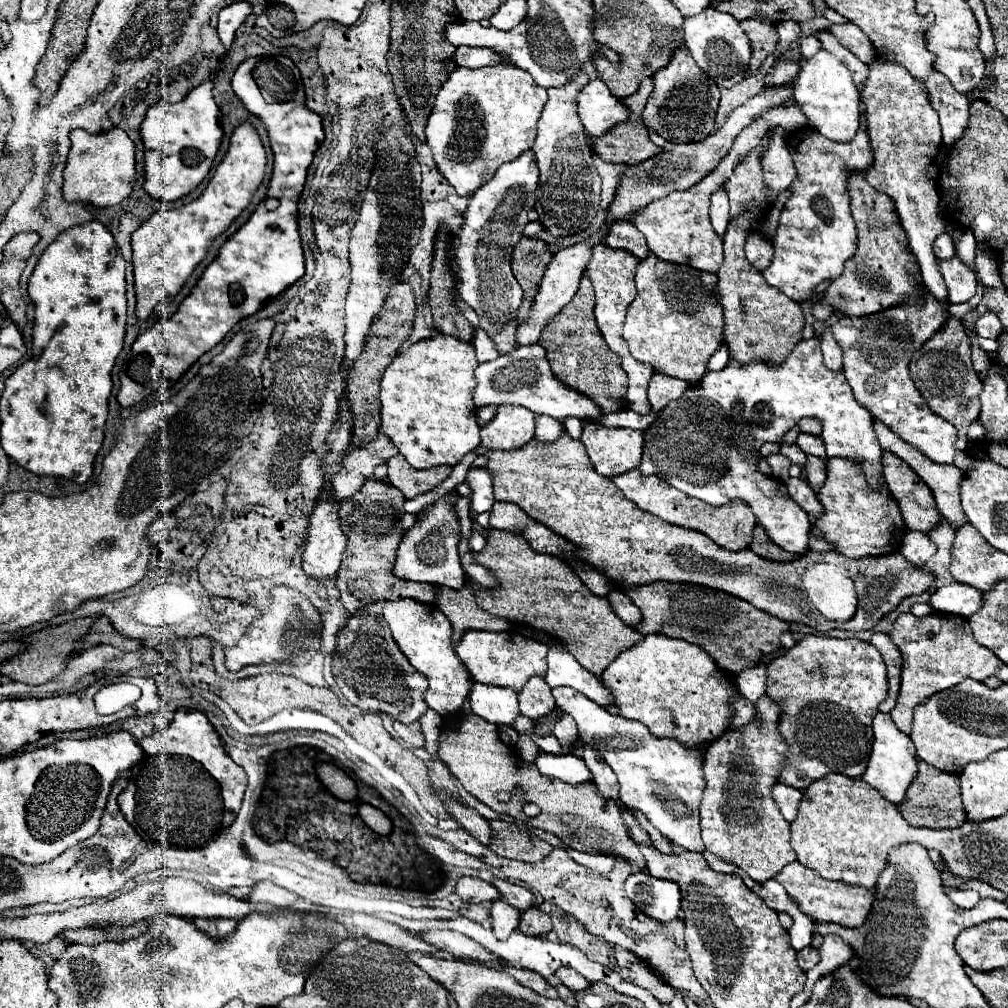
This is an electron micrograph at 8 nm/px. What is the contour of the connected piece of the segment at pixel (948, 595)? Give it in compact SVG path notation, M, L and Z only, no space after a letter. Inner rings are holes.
M954 582L953 584L938 588L930 597L929 604L937 612L951 612L957 616L969 618L981 608L983 602L983 592L963 586L963 584Z

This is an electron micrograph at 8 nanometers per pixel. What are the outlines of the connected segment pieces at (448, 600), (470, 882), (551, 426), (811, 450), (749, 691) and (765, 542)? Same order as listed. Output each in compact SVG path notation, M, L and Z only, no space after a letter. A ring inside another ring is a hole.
M465 584L461 590L439 586L435 604L453 624L453 646L459 644L459 638L463 638L463 634L467 630L505 632L505 630L511 630L511 626L513 626L509 620L497 618L497 616L481 610L475 602L473 588L469 584Z
M471 876L459 878L455 892L463 902L469 902L469 904L491 902L491 900L497 900L501 896L495 886L491 886L489 882L481 880L481 878L471 878Z
M547 415L536 416L535 440L537 442L543 442L543 444L553 442L559 436L563 436L563 432L565 432L563 422Z
M799 434L797 438L797 446L805 452L805 454L811 454L811 456L817 456L821 460L829 460L827 452L825 452L825 442L821 440L821 436L811 436L811 434Z
M757 664L737 674L737 687L752 703L766 694L767 664Z
M755 526L753 530L753 540L751 540L751 546L749 546L757 556L763 556L767 560L777 560L777 562L789 562L793 558L799 558L797 554L791 554L791 552L783 552L779 546L773 546L771 540L767 538L763 526Z

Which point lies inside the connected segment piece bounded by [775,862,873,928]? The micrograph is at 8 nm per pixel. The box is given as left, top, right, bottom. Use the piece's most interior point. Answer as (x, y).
(826, 901)

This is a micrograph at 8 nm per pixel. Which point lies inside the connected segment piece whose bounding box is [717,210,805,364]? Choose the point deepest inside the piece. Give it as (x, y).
(760, 322)

